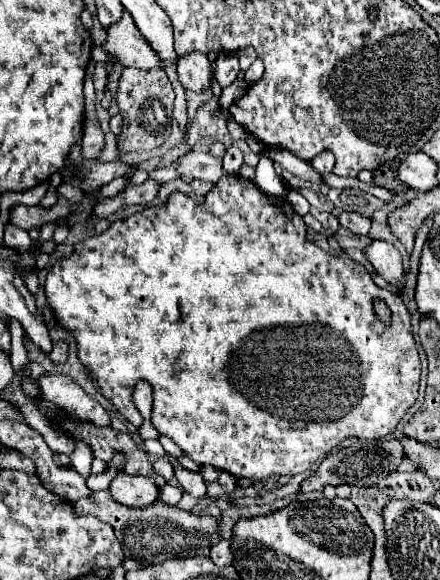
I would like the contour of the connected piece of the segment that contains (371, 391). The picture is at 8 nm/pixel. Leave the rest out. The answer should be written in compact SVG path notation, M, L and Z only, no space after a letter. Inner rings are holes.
M222 176L216 186L206 194L204 204L196 204L182 192L172 192L162 206L150 206L144 212L136 212L126 220L116 220L110 228L86 242L76 244L74 254L56 262L44 286L48 308L60 328L72 332L78 344L78 358L88 370L100 392L118 408L118 412L136 428L142 426L142 416L134 406L132 392L138 382L148 382L154 392L152 424L162 436L176 442L184 454L200 466L214 466L230 472L236 478L262 480L272 474L300 474L322 462L326 454L336 448L344 438L358 436L362 440L378 440L390 434L402 416L410 410L418 396L420 382L420 358L412 338L410 314L402 298L390 290L382 290L374 284L364 266L356 264L346 254L332 256L306 240L306 224L292 210L286 198L264 194L252 180L242 176ZM384 298L392 310L392 324L384 326L374 310L372 300Z

